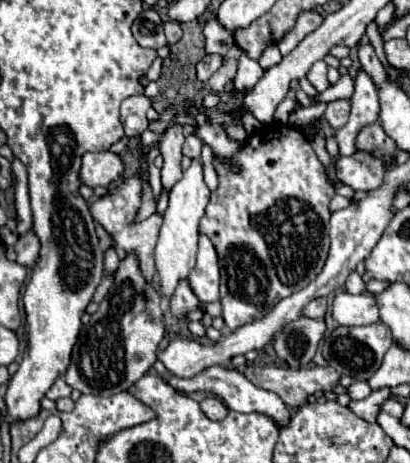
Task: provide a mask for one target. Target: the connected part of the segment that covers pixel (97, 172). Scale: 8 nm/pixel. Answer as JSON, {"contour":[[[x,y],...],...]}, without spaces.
{"contour":[[[94,152],[82,156],[80,166],[80,182],[94,188],[94,186],[108,186],[124,172],[124,164],[120,156],[112,152]]]}

